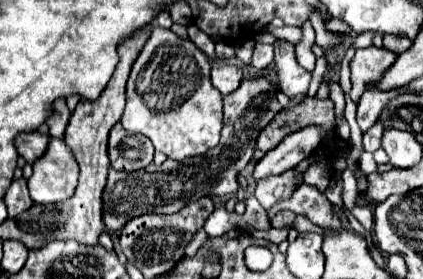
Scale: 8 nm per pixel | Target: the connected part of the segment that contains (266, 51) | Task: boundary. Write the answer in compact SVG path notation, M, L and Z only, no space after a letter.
M257 43L255 51L253 51L253 61L255 61L257 69L265 69L273 61L273 45Z

